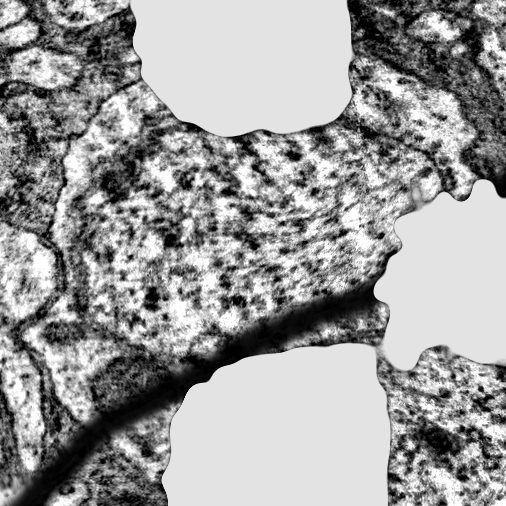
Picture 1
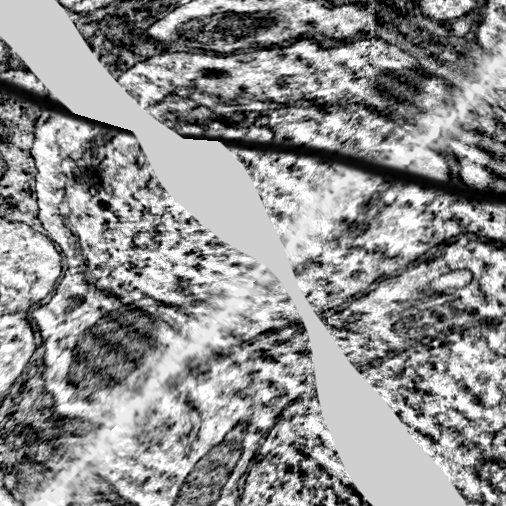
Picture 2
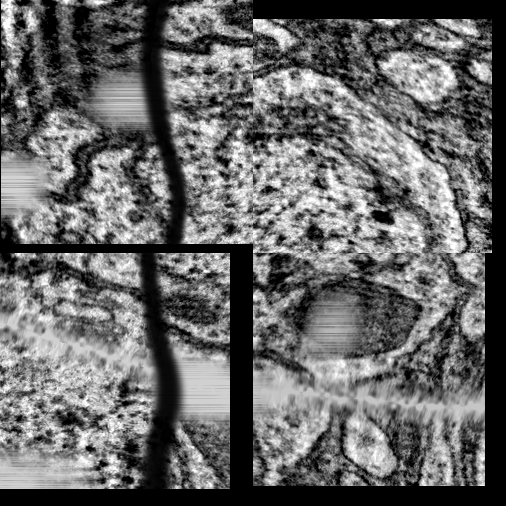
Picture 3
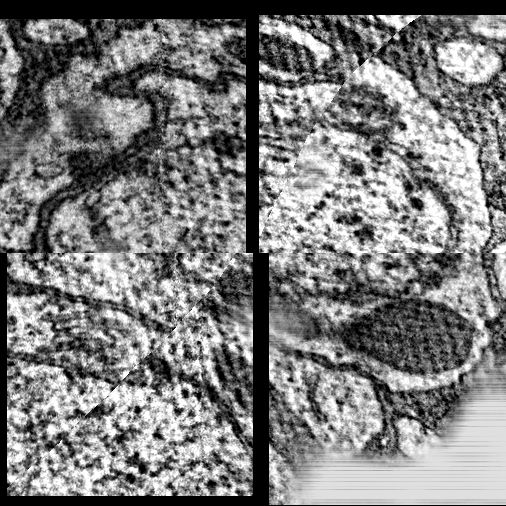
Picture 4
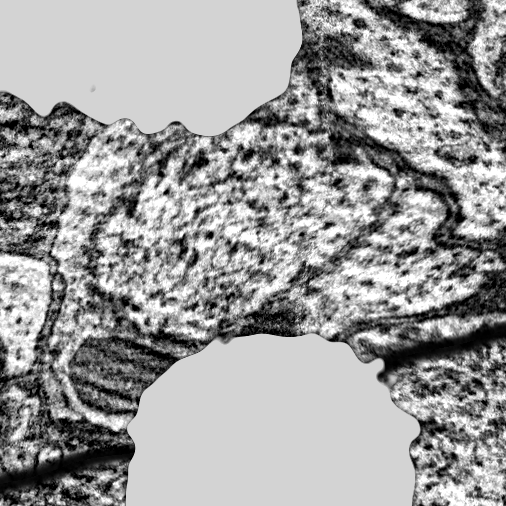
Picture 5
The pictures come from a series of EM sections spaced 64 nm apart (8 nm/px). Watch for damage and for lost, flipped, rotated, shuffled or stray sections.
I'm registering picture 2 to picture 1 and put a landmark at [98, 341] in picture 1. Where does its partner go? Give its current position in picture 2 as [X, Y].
[95, 305]

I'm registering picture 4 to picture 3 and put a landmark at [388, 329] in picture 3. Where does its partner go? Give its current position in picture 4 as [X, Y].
[449, 352]

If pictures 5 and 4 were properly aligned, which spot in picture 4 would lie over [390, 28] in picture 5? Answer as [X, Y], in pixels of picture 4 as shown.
[92, 50]

